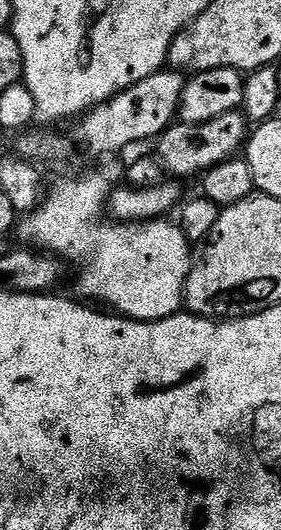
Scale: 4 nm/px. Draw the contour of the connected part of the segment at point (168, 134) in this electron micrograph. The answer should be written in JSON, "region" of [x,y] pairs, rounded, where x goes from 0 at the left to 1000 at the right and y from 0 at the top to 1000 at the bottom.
{"region":[[[858,208],[815,209],[722,232],[633,228],[562,257],[555,298],[601,328],[605,323],[619,328],[609,332],[662,342],[673,330],[715,332],[747,315],[783,311],[801,300],[836,298],[865,283],[879,262],[883,226]]]}

